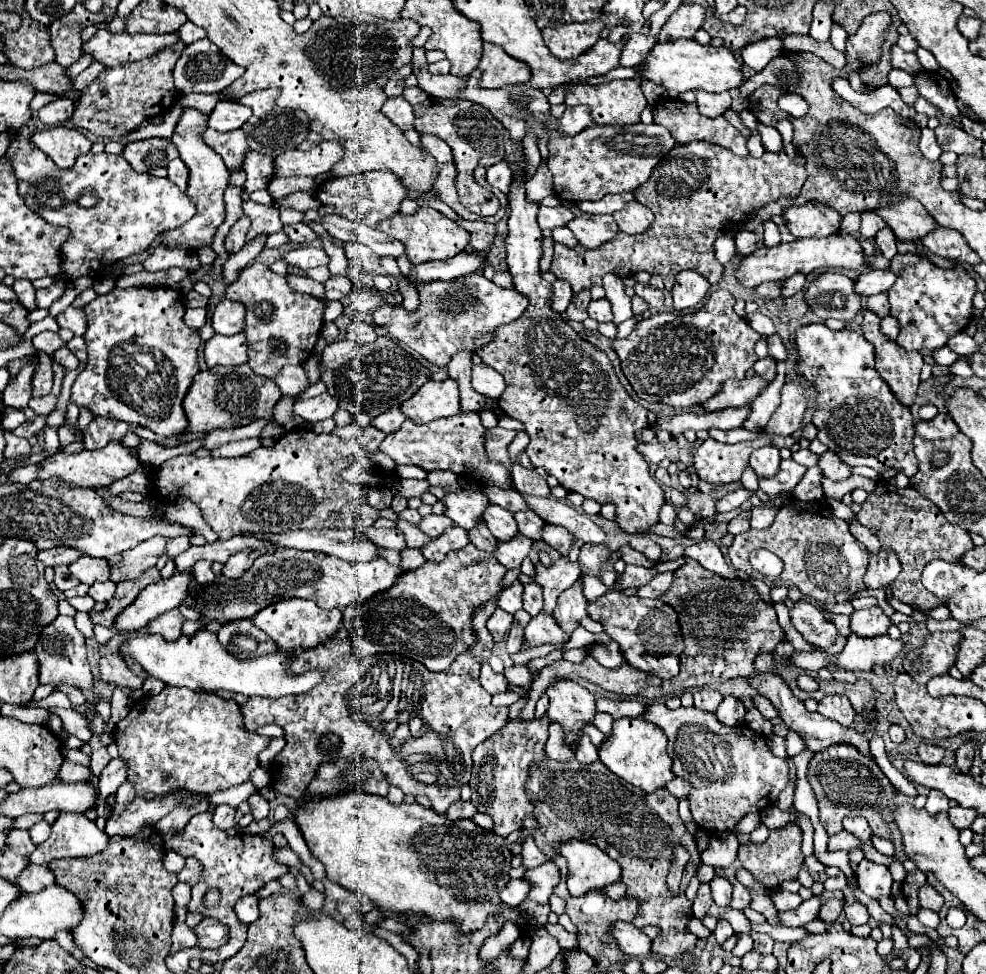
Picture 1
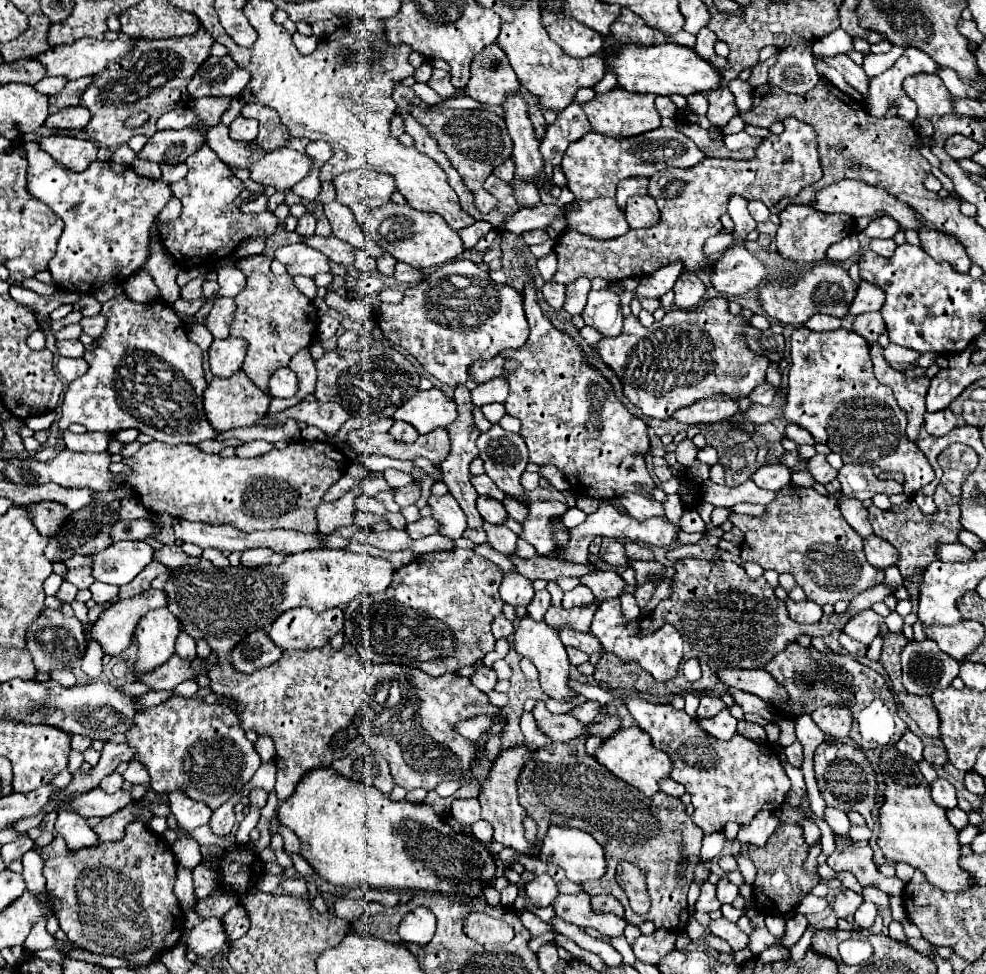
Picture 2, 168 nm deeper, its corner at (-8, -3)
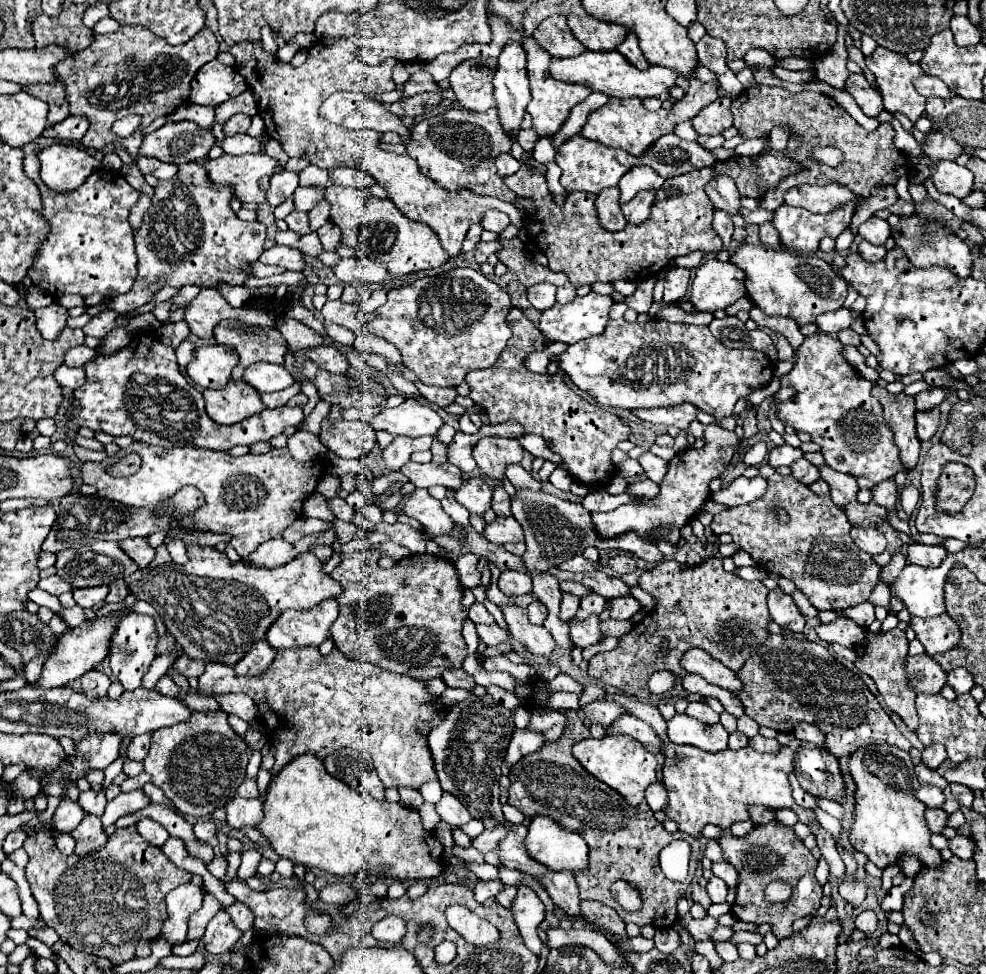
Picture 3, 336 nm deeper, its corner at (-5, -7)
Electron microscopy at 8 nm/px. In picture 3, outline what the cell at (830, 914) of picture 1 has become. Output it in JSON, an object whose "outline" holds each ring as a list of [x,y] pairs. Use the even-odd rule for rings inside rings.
{"outline":[[[843,878],[839,882],[839,894],[853,906],[863,904],[865,894],[867,894],[867,882],[865,880],[855,880],[855,878]]]}

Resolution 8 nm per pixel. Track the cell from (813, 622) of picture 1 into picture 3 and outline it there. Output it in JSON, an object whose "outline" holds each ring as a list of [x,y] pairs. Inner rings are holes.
{"outline":[[[775,588],[769,592],[767,596],[767,606],[771,612],[771,618],[781,624],[791,628],[793,632],[803,632],[805,626],[805,618],[801,616],[801,612],[797,610],[793,598],[789,594],[785,594],[781,588]]]}

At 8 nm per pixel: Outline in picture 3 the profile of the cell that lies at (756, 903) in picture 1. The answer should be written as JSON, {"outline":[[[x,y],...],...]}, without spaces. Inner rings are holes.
{"outline":[[[709,840],[707,846],[705,846],[705,852],[703,852],[711,862],[721,862],[723,856],[721,856],[721,848],[717,844],[717,840]]]}

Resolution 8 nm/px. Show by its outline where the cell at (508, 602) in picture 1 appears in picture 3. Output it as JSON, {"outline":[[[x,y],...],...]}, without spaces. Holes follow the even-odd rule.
{"outline":[[[505,570],[501,572],[497,586],[505,596],[531,594],[531,576],[525,572],[517,572],[517,570]]]}

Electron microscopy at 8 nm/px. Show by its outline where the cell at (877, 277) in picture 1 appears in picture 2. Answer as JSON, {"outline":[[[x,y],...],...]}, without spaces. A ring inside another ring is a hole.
{"outline":[[[862,282],[858,286],[858,294],[850,306],[850,314],[858,316],[862,312],[872,312],[872,310],[880,310],[884,302],[884,294],[882,290],[878,290],[878,286],[870,286],[870,282]]]}

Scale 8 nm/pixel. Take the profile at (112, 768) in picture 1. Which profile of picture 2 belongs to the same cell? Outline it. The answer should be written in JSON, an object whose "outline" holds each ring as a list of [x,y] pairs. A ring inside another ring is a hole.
{"outline":[[[114,772],[114,774],[110,774],[110,776],[106,776],[102,782],[100,782],[100,788],[104,790],[104,792],[108,792],[108,794],[112,794],[112,792],[116,792],[116,790],[120,790],[122,788],[122,784],[124,784],[124,778],[122,778],[122,774],[118,774],[118,772]]]}

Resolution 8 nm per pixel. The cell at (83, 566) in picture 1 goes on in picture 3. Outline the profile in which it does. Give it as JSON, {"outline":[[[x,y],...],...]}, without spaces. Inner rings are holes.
{"outline":[[[57,574],[43,578],[43,580],[39,582],[39,588],[45,590],[45,592],[49,592],[49,594],[53,594],[53,596],[59,596],[59,594],[63,594],[63,592],[71,592],[71,590],[73,590],[73,588],[71,588],[67,582],[63,582]]]}

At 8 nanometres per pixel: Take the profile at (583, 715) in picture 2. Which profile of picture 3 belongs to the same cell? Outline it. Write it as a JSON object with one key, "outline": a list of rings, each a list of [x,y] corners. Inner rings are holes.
{"outline":[[[553,710],[549,714],[533,712],[531,720],[529,720],[529,726],[527,726],[527,730],[543,732],[547,742],[557,740],[563,734],[563,728],[565,728],[565,714],[559,712],[559,710]]]}

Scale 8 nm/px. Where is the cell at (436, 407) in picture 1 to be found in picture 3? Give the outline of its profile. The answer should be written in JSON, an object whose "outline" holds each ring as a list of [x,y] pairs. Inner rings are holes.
{"outline":[[[407,398],[397,408],[385,408],[377,416],[369,420],[373,430],[385,430],[393,436],[435,436],[435,432],[443,426],[441,416],[427,404],[417,398]]]}

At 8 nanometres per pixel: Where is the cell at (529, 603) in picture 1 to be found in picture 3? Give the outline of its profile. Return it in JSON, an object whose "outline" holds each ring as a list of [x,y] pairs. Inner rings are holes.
{"outline":[[[533,600],[527,606],[527,610],[529,610],[529,622],[531,624],[541,626],[543,624],[543,618],[547,618],[547,606],[543,606],[543,602],[539,602],[539,600]]]}

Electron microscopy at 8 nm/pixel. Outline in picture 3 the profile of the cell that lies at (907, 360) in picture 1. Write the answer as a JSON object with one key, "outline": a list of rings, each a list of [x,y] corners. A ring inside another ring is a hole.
{"outline":[[[873,386],[873,396],[883,406],[883,418],[887,418],[887,426],[891,426],[903,468],[913,470],[921,450],[921,442],[915,434],[915,400],[905,394],[889,394],[879,386]]]}

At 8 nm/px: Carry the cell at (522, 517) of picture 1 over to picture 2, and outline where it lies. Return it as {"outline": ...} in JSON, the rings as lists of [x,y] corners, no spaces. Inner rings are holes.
{"outline":[[[508,498],[508,502],[504,502],[504,508],[506,508],[508,516],[514,518],[516,522],[520,522],[520,524],[528,518],[528,506],[524,506],[522,502],[516,502],[516,500]]]}

